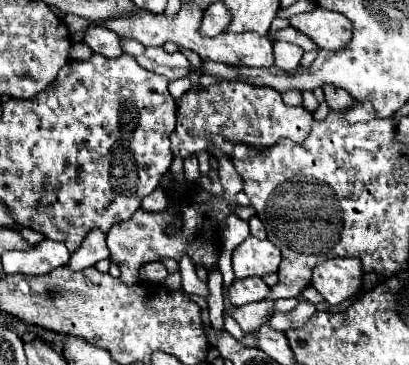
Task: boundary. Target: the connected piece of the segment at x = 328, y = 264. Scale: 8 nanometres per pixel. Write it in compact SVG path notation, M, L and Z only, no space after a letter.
M327 259L313 269L311 285L329 305L339 305L363 291L363 275L359 259Z

